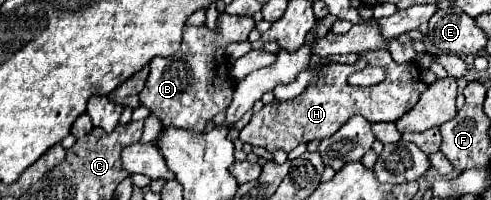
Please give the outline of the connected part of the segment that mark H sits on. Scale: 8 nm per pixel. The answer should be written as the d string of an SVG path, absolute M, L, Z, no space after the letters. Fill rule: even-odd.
M373 49L367 53L361 53L361 61L353 65L329 65L319 81L311 83L301 95L289 101L273 101L265 105L259 113L253 115L247 127L241 129L239 139L243 143L251 143L253 147L263 147L269 153L275 153L277 149L283 149L289 153L299 143L309 143L313 139L325 139L331 137L335 131L341 129L341 125L353 117L363 115L369 123L379 121L397 121L403 117L415 103L419 101L421 91L425 91L427 85L419 79L419 69L415 63L395 63L391 53L387 49ZM381 55L387 55L387 61L383 61ZM367 65L377 65L387 69L387 79L373 87L351 87L347 83L347 77L359 69L365 69Z

